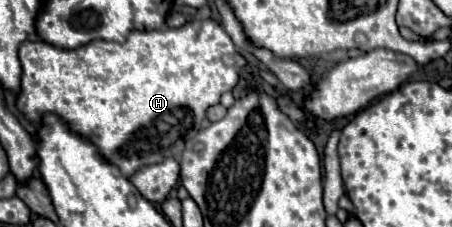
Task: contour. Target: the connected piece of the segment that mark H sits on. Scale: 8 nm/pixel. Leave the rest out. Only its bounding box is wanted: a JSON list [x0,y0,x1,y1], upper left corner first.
[17,18,247,176]

